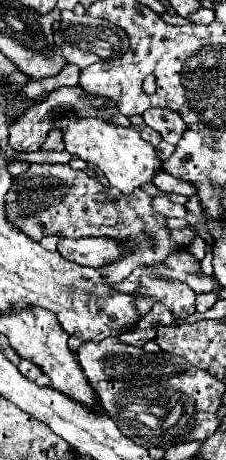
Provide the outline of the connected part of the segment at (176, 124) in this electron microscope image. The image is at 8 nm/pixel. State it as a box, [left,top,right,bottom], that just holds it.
[143,107,187,145]

